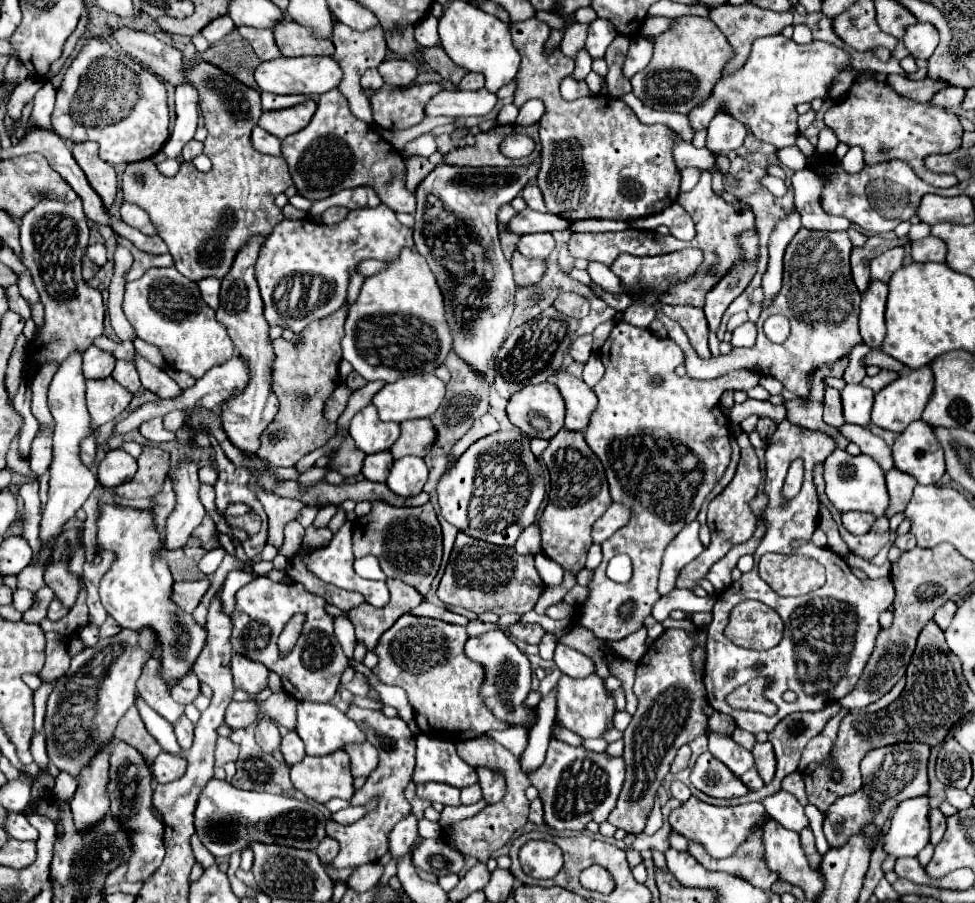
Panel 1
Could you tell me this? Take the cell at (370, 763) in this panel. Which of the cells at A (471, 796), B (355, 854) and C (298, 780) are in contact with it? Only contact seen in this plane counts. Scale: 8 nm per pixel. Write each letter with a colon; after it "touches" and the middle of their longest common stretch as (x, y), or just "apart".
A: apart
B: touches (378, 757)
C: touches (349, 762)

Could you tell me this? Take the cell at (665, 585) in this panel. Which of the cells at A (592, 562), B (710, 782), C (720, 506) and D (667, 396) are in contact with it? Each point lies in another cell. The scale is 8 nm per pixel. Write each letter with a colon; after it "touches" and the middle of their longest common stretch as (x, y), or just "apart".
A: apart
B: apart
C: touches (688, 563)
D: touches (663, 554)

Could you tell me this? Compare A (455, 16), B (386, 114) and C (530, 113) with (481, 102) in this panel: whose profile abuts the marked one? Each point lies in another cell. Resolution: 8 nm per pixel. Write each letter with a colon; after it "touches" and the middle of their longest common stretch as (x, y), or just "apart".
A: touches (489, 90)
B: touches (430, 99)
C: apart

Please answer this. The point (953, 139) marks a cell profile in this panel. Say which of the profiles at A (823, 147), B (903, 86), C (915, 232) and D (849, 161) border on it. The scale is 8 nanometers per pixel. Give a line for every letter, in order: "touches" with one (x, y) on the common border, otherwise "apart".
A: touches (834, 132)
B: touches (904, 96)
C: apart
D: touches (862, 151)

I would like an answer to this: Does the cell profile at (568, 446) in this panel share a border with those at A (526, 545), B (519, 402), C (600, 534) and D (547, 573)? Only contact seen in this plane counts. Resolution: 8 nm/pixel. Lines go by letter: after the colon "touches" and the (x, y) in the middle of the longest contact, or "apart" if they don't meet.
A: touches (540, 536)
B: touches (556, 433)
C: touches (596, 520)
D: touches (553, 560)

